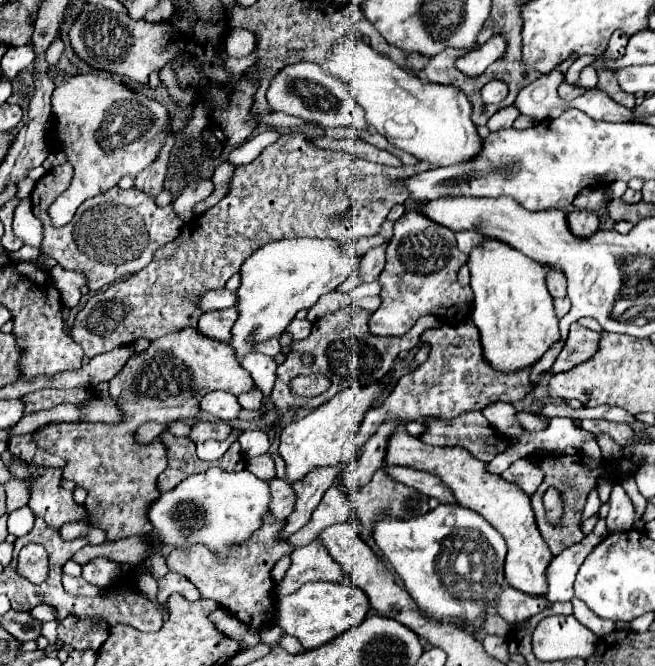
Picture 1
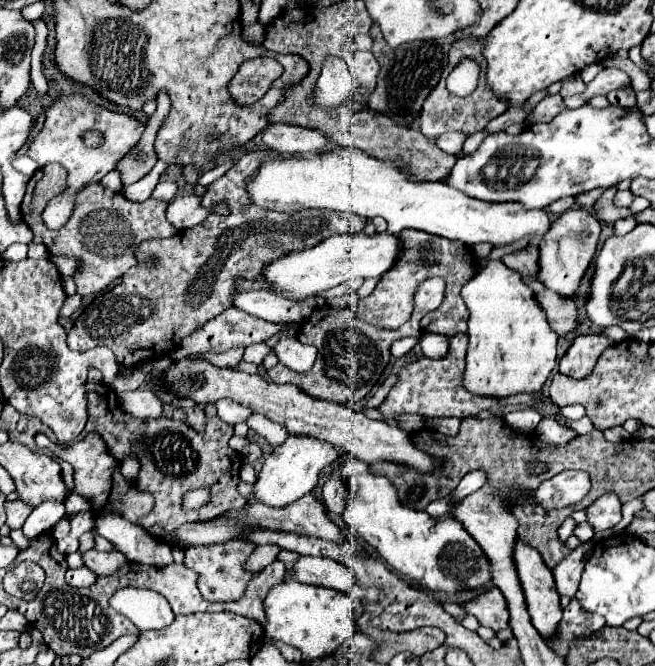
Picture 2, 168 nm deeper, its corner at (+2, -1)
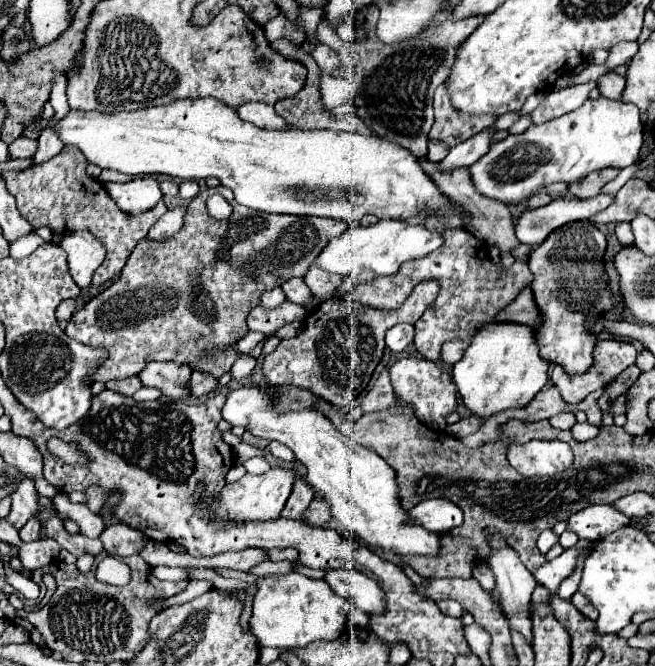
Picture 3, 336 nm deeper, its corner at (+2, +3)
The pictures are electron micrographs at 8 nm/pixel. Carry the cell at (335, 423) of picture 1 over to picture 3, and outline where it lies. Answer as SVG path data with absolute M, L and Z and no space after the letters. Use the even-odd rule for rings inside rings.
M271 467L263 475L245 475L237 483L229 483L221 491L221 499L215 505L215 515L223 521L267 521L279 517L289 493L293 491L293 481L299 477L293 469Z

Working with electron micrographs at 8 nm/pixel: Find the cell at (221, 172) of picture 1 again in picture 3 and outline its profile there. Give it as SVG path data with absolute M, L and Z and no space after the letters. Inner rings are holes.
M177 205L177 207L171 207L149 231L149 239L167 239L167 237L173 237L181 225L183 225L183 219L185 219L185 207L183 205Z

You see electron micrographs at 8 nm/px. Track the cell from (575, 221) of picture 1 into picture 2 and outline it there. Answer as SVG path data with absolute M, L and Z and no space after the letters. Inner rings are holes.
M571 209L563 213L543 235L539 241L539 273L537 279L549 289L555 291L561 297L575 297L577 287L581 285L581 279L597 251L601 225L599 221L585 209Z

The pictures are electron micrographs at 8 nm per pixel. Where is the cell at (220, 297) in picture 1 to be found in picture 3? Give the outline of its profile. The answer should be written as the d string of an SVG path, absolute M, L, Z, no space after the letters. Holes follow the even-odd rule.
M271 289L271 291L261 293L259 307L263 307L263 309L277 309L283 301L285 301L285 293L279 293L279 289Z

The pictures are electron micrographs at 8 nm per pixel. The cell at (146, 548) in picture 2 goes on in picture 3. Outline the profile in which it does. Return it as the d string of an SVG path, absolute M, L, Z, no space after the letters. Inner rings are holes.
M216 568L214 571L224 578L241 579L257 587L249 625L261 647L291 649L305 647L313 641L335 641L347 627L347 617L353 609L351 603L333 593L331 587L321 579L309 579L301 573L257 577L253 573L227 568Z

